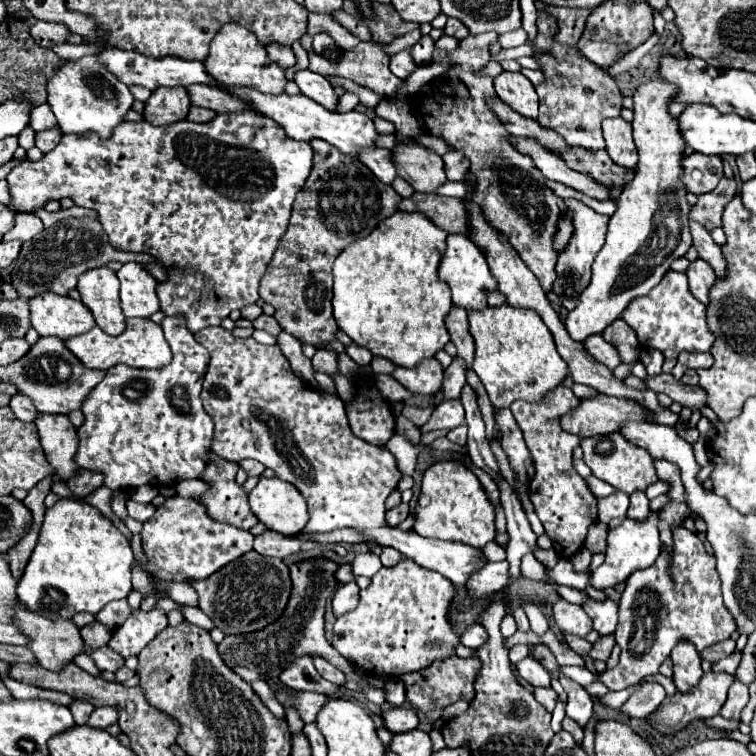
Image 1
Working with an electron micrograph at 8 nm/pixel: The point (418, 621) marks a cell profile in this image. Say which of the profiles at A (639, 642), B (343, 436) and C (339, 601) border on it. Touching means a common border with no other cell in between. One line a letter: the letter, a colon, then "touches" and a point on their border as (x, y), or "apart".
A: apart
B: touches (429, 569)
C: touches (354, 608)

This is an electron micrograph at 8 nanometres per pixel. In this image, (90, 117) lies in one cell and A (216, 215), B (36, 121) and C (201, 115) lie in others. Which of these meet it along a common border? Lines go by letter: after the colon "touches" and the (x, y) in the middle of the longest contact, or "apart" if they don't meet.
A: touches (95, 132)
B: touches (52, 113)
C: apart

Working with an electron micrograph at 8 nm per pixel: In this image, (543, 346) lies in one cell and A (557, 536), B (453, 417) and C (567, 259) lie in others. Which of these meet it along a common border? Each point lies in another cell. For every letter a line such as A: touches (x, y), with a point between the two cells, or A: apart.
A: touches (534, 402)
B: apart
C: apart

